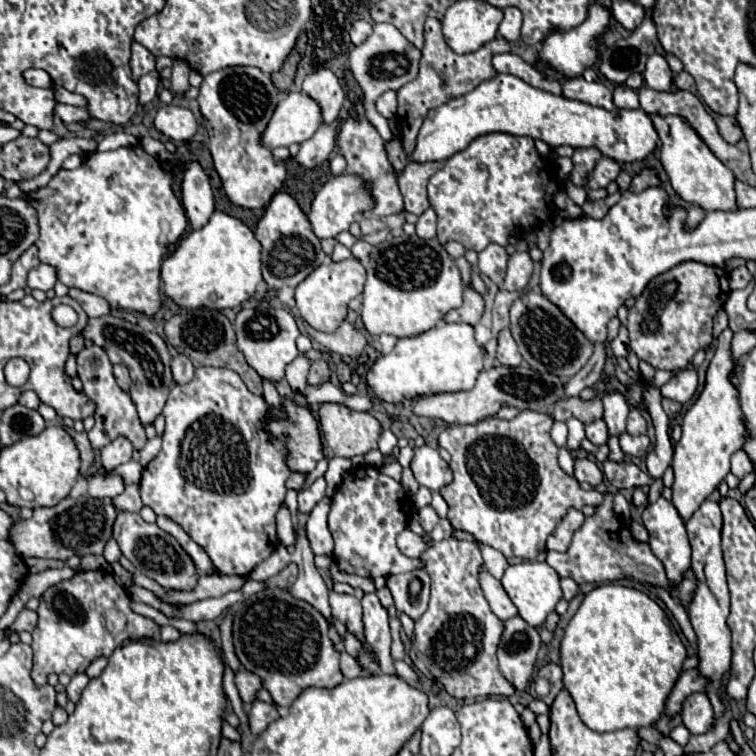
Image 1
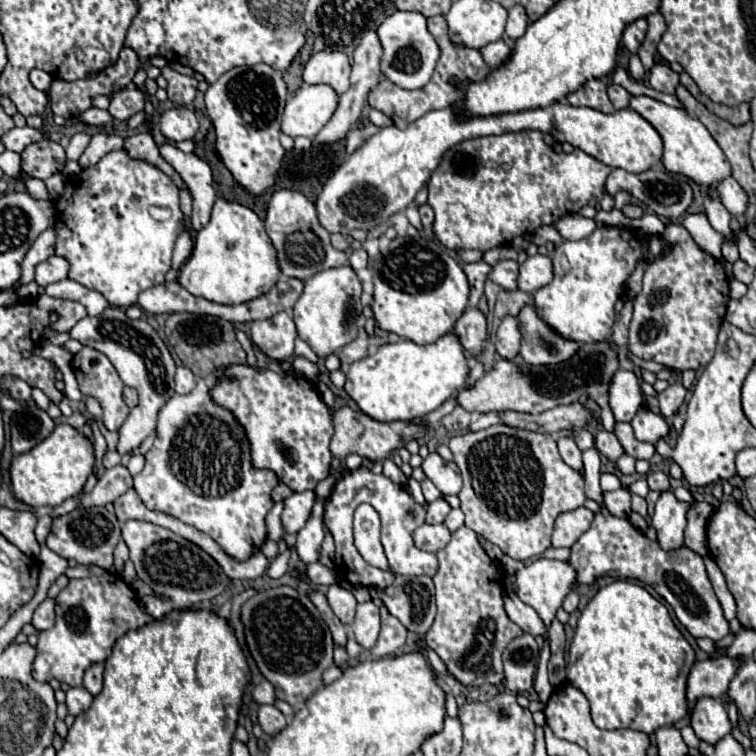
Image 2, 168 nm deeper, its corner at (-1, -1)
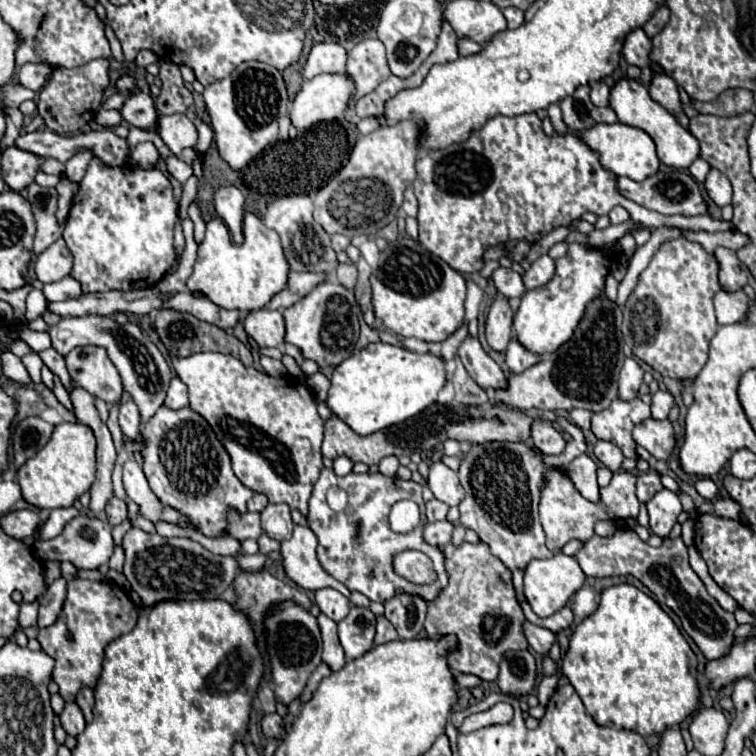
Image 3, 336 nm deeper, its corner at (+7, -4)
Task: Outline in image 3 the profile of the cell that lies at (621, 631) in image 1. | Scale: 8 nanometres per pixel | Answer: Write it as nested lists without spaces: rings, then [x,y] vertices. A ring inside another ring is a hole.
[[[616,584],[602,592],[598,610],[584,618],[570,638],[568,652],[562,660],[562,674],[576,688],[586,712],[598,726],[626,728],[640,736],[662,734],[698,708],[696,654],[658,602],[632,584]]]

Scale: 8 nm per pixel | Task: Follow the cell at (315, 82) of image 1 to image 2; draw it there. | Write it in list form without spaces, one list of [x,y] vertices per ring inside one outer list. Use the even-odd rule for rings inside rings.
[[[318,51],[304,67],[306,83],[328,83],[338,95],[350,87],[350,59],[344,51]]]

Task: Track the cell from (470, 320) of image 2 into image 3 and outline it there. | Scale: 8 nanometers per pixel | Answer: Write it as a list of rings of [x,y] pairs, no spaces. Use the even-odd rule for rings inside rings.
[[[468,336],[458,346],[458,356],[468,370],[468,374],[486,390],[486,388],[506,388],[504,370],[482,350],[478,338]]]

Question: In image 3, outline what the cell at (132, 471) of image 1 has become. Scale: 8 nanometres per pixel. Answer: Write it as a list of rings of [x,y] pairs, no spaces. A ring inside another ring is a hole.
[[[74,506],[52,510],[50,516],[48,516],[48,520],[46,520],[46,524],[44,524],[40,530],[36,530],[34,538],[36,538],[36,540],[50,540],[50,538],[58,536],[58,534],[62,532],[64,524],[70,522],[70,520],[72,520],[74,516],[78,516],[78,514],[80,514],[80,510],[76,510]]]

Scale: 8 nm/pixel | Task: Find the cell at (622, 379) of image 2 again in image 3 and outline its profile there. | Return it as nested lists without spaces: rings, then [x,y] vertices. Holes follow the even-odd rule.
[[[626,358],[624,366],[620,370],[620,380],[618,380],[618,398],[620,400],[634,400],[638,398],[638,388],[642,384],[642,368],[638,366],[636,360]]]

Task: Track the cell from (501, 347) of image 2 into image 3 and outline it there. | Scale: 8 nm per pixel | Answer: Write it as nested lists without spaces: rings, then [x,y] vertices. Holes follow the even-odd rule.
[[[494,300],[486,320],[486,340],[492,350],[504,352],[512,338],[512,310],[508,300]]]

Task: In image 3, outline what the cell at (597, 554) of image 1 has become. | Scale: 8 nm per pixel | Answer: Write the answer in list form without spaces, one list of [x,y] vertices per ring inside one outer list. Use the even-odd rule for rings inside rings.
[[[618,528],[614,536],[592,536],[590,540],[586,540],[582,548],[574,554],[574,558],[586,576],[638,578],[660,604],[672,608],[672,612],[682,622],[682,630],[696,642],[696,646],[708,660],[720,658],[728,652],[734,640],[734,630],[738,626],[734,614],[722,610],[720,604],[706,592],[704,584],[688,564],[688,550],[680,538],[666,538],[662,546],[652,548],[642,542],[634,530]]]

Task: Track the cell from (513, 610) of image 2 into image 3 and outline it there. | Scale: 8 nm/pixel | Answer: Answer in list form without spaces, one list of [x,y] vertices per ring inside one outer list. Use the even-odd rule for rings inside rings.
[[[528,620],[522,624],[522,628],[524,628],[524,636],[526,636],[528,644],[530,644],[538,654],[544,654],[544,656],[546,656],[548,650],[550,650],[550,646],[552,646],[554,640],[556,640],[556,634],[550,632],[548,628],[536,626],[536,624],[528,622]]]

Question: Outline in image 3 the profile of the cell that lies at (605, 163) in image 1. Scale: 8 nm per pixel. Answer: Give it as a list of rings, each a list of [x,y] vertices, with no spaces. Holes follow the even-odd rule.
[[[668,170],[668,174],[656,172],[642,182],[634,182],[630,178],[618,178],[618,192],[624,198],[628,198],[648,210],[656,210],[660,214],[684,214],[684,216],[706,214],[706,202],[702,198],[702,188],[694,178],[690,178],[690,174],[686,170]]]

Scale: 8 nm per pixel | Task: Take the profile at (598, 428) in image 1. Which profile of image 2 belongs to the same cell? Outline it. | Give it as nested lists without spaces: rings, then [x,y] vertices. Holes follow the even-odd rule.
[[[600,431],[600,433],[596,435],[596,449],[598,449],[606,459],[610,459],[610,461],[616,461],[616,459],[624,453],[620,441],[618,441],[616,435],[610,433],[610,431]]]

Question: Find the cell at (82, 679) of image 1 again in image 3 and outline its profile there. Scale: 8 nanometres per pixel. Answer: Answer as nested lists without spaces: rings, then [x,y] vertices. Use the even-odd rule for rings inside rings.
[[[66,702],[64,704],[64,710],[60,714],[60,722],[62,722],[62,728],[70,734],[70,736],[76,736],[84,730],[86,726],[86,720],[84,720],[84,714],[82,710],[78,708],[76,702]]]

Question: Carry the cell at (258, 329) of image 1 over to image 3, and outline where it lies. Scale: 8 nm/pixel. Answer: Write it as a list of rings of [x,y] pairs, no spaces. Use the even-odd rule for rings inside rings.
[[[254,310],[244,318],[244,330],[260,348],[280,348],[284,344],[284,318],[278,310]]]

